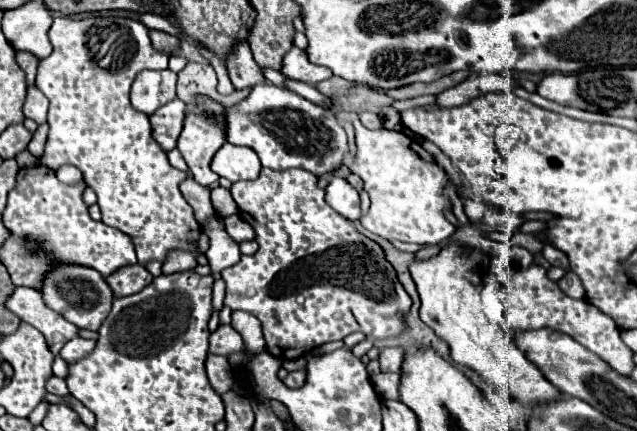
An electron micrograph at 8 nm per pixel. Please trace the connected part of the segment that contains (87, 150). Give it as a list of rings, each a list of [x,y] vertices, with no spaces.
[[[56,16],[48,37],[54,50],[38,64],[36,86],[48,96],[48,140],[46,154],[40,164],[58,170],[60,164],[72,164],[80,168],[86,184],[98,194],[98,206],[102,210],[102,222],[128,234],[134,242],[140,264],[150,260],[164,260],[170,250],[188,250],[198,254],[196,242],[200,238],[200,224],[194,218],[192,206],[180,192],[180,182],[186,172],[170,166],[166,152],[152,138],[148,116],[134,110],[130,104],[130,86],[142,70],[166,70],[168,54],[154,50],[148,36],[148,28],[142,22],[130,18],[104,18],[90,16],[84,20],[72,20]]]

